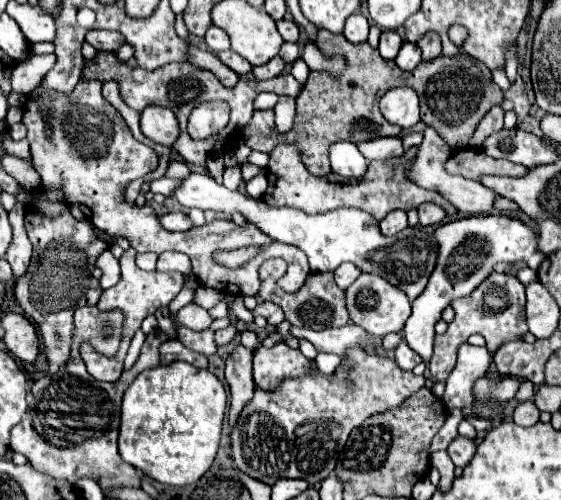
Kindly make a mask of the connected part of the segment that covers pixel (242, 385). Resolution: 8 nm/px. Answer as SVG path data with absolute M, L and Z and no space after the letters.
M236 346L226 360L226 382L230 386L230 428L236 426L240 410L252 398L254 380L252 380L252 356L254 352L246 346Z

